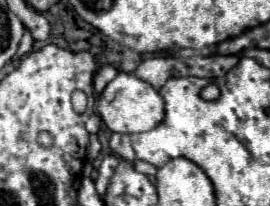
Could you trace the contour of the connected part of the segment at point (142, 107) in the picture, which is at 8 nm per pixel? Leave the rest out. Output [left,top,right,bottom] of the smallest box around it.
[98,72,164,134]

